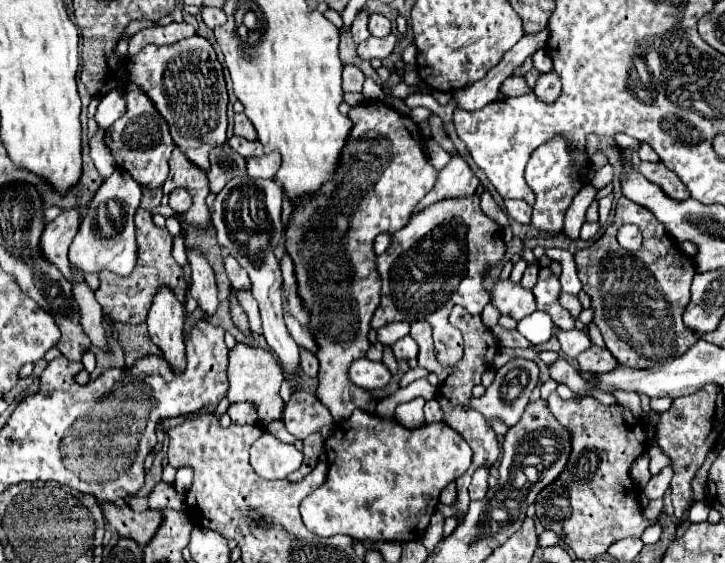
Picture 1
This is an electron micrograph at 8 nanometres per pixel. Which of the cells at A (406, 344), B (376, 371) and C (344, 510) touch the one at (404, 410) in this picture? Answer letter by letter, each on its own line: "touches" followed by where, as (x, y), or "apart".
A: apart
B: apart
C: touches (405, 425)

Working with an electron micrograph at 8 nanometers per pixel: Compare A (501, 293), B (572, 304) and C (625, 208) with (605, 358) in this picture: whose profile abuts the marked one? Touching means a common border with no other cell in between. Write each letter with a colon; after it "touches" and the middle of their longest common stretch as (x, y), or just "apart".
A: apart
B: apart
C: touches (612, 354)

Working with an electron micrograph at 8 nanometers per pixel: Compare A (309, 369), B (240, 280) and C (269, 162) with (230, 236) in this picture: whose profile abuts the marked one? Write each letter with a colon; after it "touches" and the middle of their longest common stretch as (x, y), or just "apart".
A: touches (299, 359)
B: touches (241, 266)
C: touches (259, 178)

